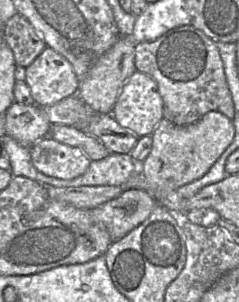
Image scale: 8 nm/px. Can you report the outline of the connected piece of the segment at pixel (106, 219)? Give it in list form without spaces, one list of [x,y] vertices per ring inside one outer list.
[[[126,189],[119,196],[91,209],[94,217],[104,224],[112,241],[125,236],[129,231],[142,223],[156,207],[157,202],[143,189]]]

